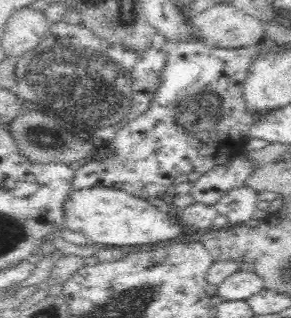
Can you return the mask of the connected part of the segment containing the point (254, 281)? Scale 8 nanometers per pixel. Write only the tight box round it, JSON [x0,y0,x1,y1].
[216,271,264,302]

